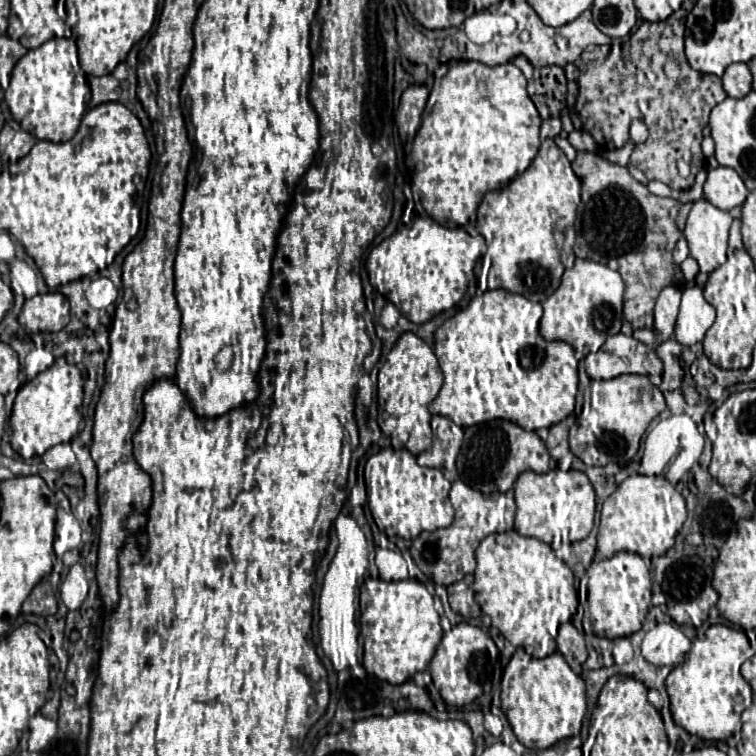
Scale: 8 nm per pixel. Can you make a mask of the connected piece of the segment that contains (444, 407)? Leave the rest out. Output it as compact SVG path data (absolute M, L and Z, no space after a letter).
M497 288L497 290L487 290L481 296L475 296L467 308L463 308L461 312L457 312L449 320L445 320L437 328L434 341L434 353L437 360L439 360L441 370L443 370L445 382L443 382L443 388L441 388L439 396L431 402L431 412L439 414L439 416L445 416L445 418L451 418L457 426L463 426L463 428L473 426L473 424L481 424L481 422L487 422L487 420L501 418L501 420L511 420L511 422L519 424L525 430L537 430L537 428L549 428L549 426L557 424L557 422L565 420L575 408L575 394L578 392L579 382L578 360L573 354L573 348L567 342L547 342L547 340L543 340L543 336L539 334L539 320L541 320L542 314L543 308L539 302L531 302L521 294L511 294L511 292L503 290L503 288Z

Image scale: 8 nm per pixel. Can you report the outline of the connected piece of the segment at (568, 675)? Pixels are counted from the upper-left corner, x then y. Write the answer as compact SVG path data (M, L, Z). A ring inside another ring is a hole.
M517 648L511 662L505 668L503 680L501 680L501 706L505 706L505 716L517 736L517 740L527 748L549 748L555 742L575 736L581 730L583 716L587 712L587 696L585 696L585 682L581 676L577 676L569 664L561 658L559 652L547 656L547 658L533 658L523 648Z

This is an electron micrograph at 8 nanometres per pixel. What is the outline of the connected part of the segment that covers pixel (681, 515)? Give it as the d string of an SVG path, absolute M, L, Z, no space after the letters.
M629 476L603 502L597 550L605 558L611 558L615 552L621 550L635 552L643 558L663 556L675 544L675 536L681 530L685 518L685 498L675 490L669 480L665 480L663 476Z

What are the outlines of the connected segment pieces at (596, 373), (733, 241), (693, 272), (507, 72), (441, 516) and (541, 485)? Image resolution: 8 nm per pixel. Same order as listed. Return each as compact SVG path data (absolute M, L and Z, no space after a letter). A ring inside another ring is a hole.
M621 332L609 336L601 350L589 354L583 362L593 380L611 380L621 374L641 374L655 380L663 374L663 362L655 348Z
M733 220L733 224L731 224L731 234L729 234L729 248L731 248L731 250L743 248L743 242L741 242L741 222L739 222L739 220Z
M689 256L679 268L681 268L685 280L695 280L695 276L697 276L697 272L699 272L699 266L697 266L697 262L695 262L691 256Z
M457 62L431 92L427 112L413 142L413 182L421 190L425 212L445 228L459 228L477 214L481 198L495 188L507 186L515 176L527 170L539 150L541 117L527 94L527 78L513 64L485 66L481 62Z
M385 448L371 456L365 464L365 486L371 516L390 541L397 538L413 540L423 530L447 528L453 522L455 512L449 502L451 482L445 480L441 470L421 468L415 462L415 456L405 448Z
M549 470L545 474L521 472L515 482L515 530L523 536L533 536L547 542L554 551L563 543L573 543L587 538L595 518L595 490L589 478L579 470L559 472Z

